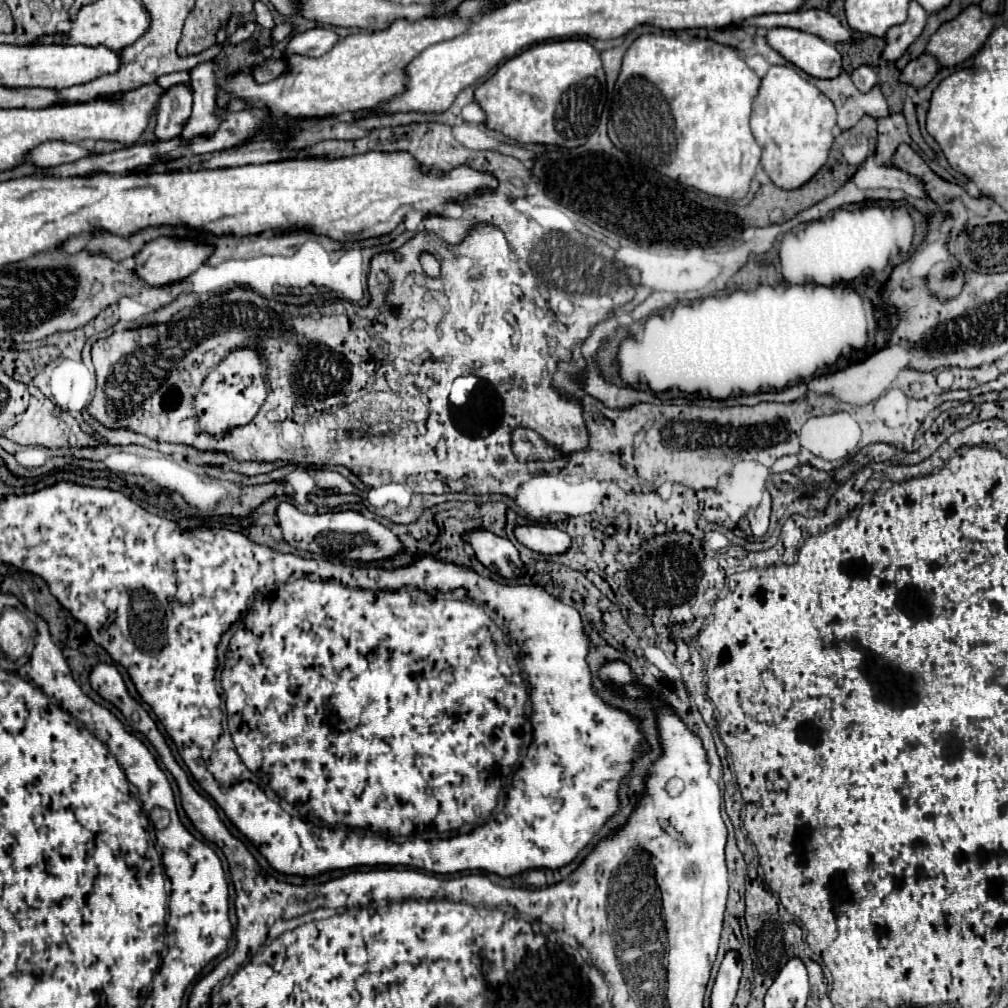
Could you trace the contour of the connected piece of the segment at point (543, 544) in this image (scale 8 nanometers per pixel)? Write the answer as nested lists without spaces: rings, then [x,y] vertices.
[[[531,524],[531,526],[517,526],[515,528],[517,540],[531,548],[533,552],[539,554],[563,554],[571,546],[571,538],[555,528],[555,526],[541,526],[541,524]]]

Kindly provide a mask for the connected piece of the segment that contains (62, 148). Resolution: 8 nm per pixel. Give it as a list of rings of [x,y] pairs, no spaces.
[[[45,142],[37,148],[33,148],[27,160],[41,166],[41,168],[53,168],[53,166],[61,166],[67,162],[75,162],[75,160],[85,158],[85,156],[89,156],[89,152],[79,144]]]

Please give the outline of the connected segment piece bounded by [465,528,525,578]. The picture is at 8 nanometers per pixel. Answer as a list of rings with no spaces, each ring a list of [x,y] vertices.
[[[481,528],[465,534],[465,540],[473,546],[477,560],[491,572],[493,568],[497,568],[503,578],[517,578],[525,574],[525,564],[521,562],[517,548],[509,540]]]

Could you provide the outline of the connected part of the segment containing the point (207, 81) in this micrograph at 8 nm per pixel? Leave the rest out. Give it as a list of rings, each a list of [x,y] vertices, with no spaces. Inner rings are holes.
[[[205,62],[193,68],[189,84],[193,86],[193,114],[187,120],[181,136],[209,136],[209,132],[217,132],[217,124],[221,124],[221,118],[215,114],[215,62]]]

